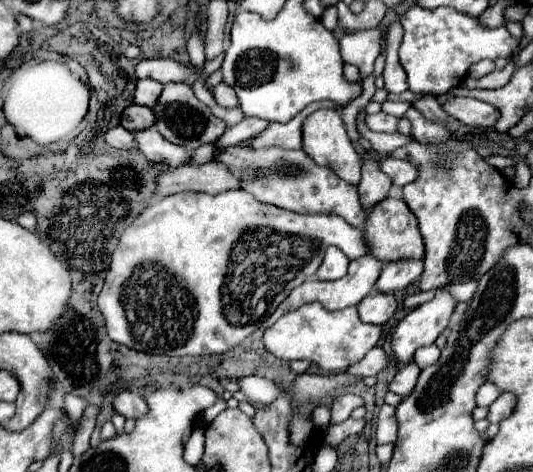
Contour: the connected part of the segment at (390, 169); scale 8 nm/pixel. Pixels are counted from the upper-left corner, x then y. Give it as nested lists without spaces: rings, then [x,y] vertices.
[[[385,158],[385,160],[381,160],[381,168],[385,174],[391,176],[393,184],[397,184],[397,186],[405,186],[405,184],[417,180],[417,176],[419,176],[419,168],[415,164],[411,164],[409,160]]]

